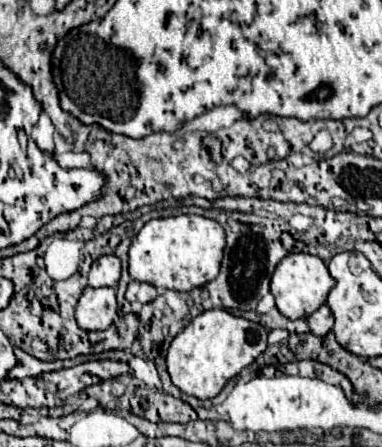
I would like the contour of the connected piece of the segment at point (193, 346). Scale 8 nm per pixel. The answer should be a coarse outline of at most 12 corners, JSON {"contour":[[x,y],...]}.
{"contour":[[204,311],[170,343],[186,395],[212,399],[266,351],[266,329]]}

